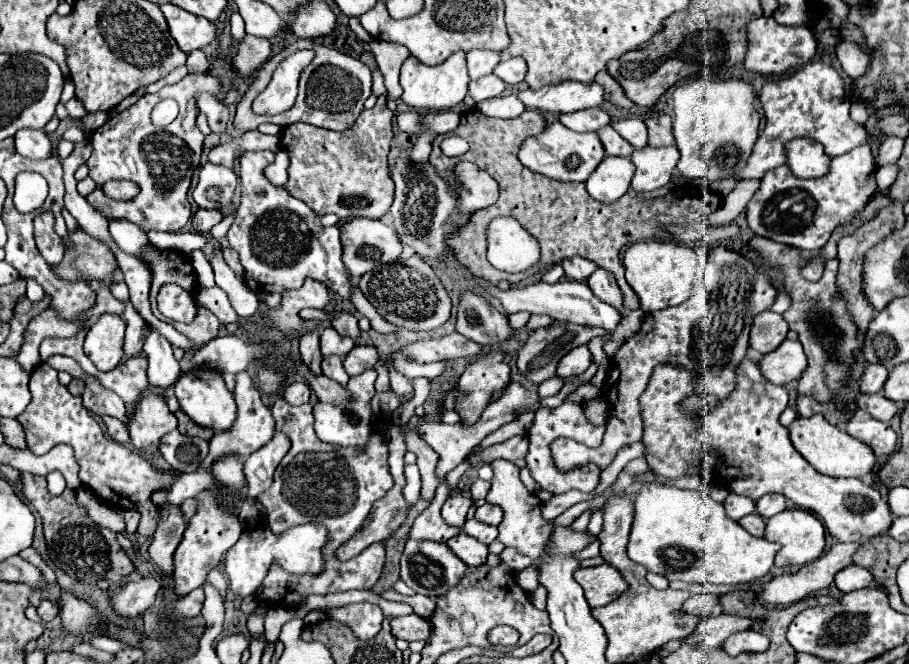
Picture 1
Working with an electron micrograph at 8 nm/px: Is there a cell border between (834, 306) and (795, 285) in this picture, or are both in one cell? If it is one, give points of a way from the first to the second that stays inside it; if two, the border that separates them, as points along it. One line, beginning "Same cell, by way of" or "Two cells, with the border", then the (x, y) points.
Same cell, by way of (813, 306)

